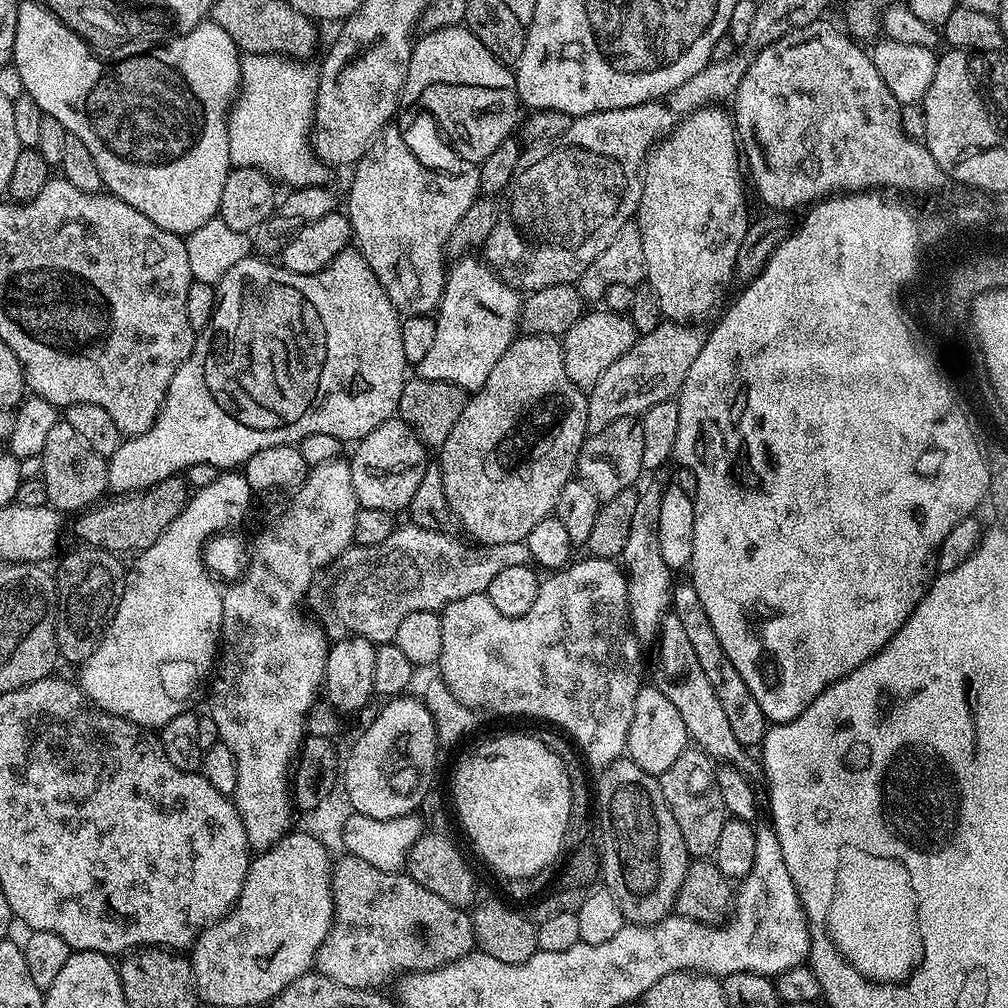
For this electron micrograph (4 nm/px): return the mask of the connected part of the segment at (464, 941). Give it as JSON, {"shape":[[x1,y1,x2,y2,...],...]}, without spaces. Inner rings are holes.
{"shape":[[344,854,341,860,339,857,335,861,332,870,332,904,334,911,332,929,328,931,328,937,324,939,324,945,321,946,320,953,316,956,315,967,320,975,330,978,342,986,380,990,385,987,383,984,390,983,395,976,400,978,405,974,433,972,436,968,445,968,447,964,463,959,476,948,476,935,474,934,472,917,465,909,446,902,446,898,438,898,438,894,430,894,430,890,426,890,426,886,418,886,418,882,411,880,403,871,383,872,378,870,378,866,370,866,370,862,362,862,362,858,351,854]]}

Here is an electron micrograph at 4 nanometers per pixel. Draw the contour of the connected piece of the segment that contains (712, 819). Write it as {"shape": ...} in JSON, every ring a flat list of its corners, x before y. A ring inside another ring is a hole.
{"shape":[[689,746,682,750,682,754,678,754,670,770,658,777,662,798,666,798,666,806,670,814,674,814,674,822,678,822,678,830,682,830,682,842,686,842,686,850,692,858,711,857,722,834,726,813,722,790,718,790,716,769,717,765,711,756,697,746]]}

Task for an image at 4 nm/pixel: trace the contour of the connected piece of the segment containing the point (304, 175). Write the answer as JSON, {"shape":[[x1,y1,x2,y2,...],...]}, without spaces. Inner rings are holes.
{"shape":[[245,55,240,61,240,91,228,118,228,145,230,158,237,168,261,168,273,181,285,180,292,188,323,184,329,178,329,169,314,159,310,149,312,110,316,105,317,73,304,62,295,62,283,56]]}

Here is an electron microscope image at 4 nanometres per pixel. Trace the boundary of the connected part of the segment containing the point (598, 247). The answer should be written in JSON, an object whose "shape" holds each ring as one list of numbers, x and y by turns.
{"shape":[[558,134,558,138,541,140,528,147,521,151,516,173,506,189,508,201,503,201,498,222,494,222,494,230,482,246,487,263,511,288,524,294,546,290,546,286,576,284,590,262,614,242,624,223,635,217,640,204,640,188,628,188,630,184,624,182,624,172,620,166,608,162,608,158,602,156,604,152,588,150,582,144,570,142,566,134]]}

